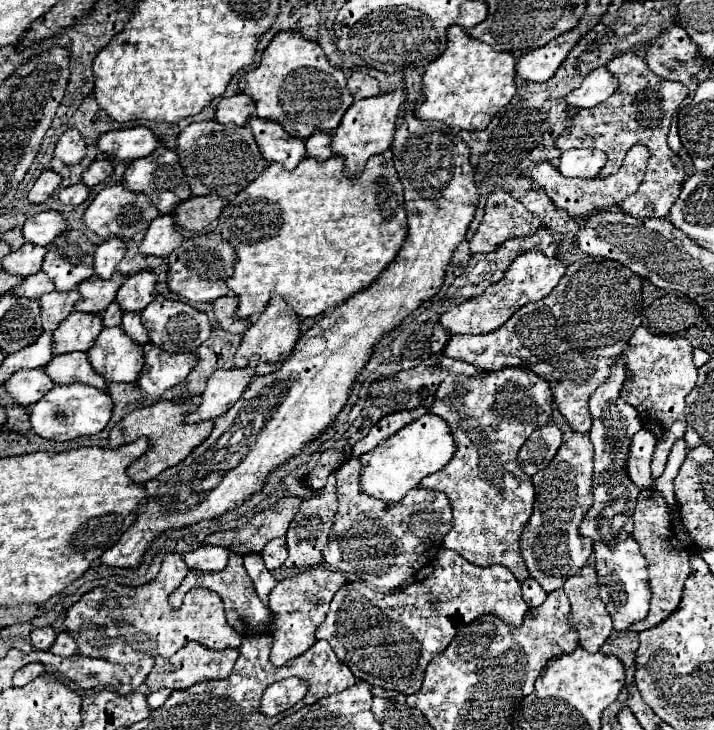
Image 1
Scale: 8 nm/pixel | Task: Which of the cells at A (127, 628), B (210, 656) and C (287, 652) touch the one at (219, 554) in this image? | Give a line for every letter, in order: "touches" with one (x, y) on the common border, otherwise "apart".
A: touches (185, 562)
B: apart
C: apart

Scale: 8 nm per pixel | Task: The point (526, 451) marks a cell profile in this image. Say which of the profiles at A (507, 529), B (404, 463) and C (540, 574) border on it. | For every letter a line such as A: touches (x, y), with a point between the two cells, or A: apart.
A: touches (523, 444)
B: apart
C: touches (549, 462)

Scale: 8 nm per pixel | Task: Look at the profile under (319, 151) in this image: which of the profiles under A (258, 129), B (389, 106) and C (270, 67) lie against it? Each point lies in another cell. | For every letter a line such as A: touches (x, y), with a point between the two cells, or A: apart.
A: touches (305, 147)
B: touches (330, 144)
C: touches (316, 133)

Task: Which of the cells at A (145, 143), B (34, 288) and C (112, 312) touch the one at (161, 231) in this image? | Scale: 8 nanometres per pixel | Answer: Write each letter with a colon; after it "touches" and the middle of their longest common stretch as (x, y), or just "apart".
A: apart
B: apart
C: apart

